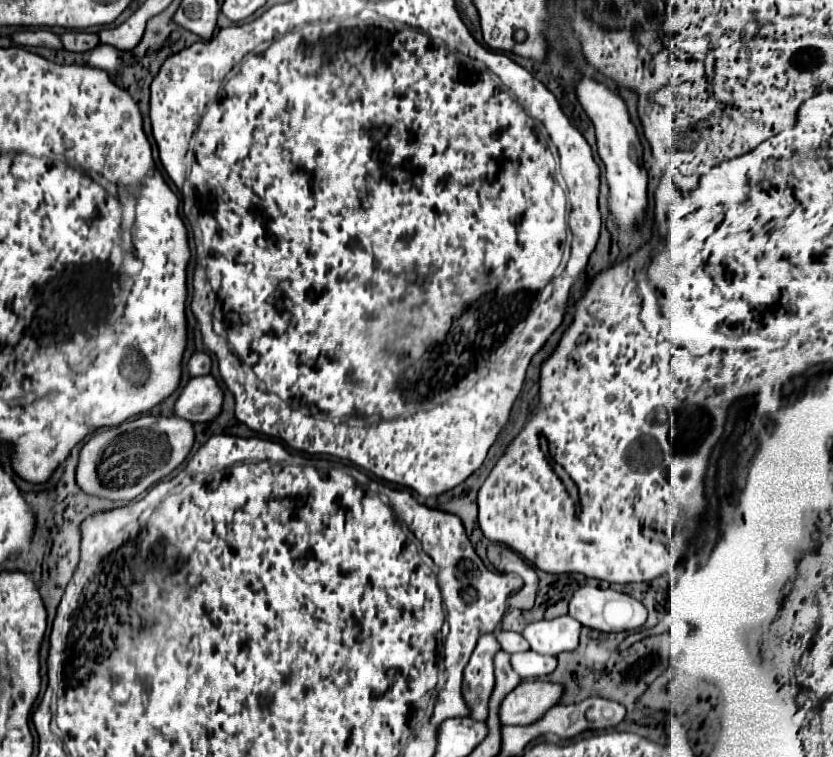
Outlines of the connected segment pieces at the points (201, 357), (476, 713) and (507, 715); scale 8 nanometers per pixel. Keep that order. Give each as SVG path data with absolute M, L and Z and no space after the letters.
M195 353L189 359L189 373L195 375L209 375L211 373L211 357L207 353Z
M493 633L481 635L477 647L471 655L469 665L465 667L463 679L463 697L471 709L471 717L477 721L485 721L489 693L493 693L493 657L501 649Z
M523 681L513 689L501 703L501 723L503 725L531 725L537 717L543 717L549 707L561 701L565 687L551 681Z

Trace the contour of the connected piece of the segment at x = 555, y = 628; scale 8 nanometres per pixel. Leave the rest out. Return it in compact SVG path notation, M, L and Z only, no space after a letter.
M569 615L529 623L523 631L531 649L543 655L559 655L563 651L575 651L579 647L579 633L581 623Z

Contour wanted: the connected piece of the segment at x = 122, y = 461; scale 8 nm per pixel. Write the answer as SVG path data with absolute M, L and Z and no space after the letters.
M143 415L133 421L125 421L119 427L113 427L109 431L93 435L79 457L77 465L77 485L95 497L107 497L111 501L133 501L141 493L145 493L151 485L167 477L171 471L175 471L185 457L189 455L191 447L195 443L195 431L193 425L181 417L153 417L153 415Z

